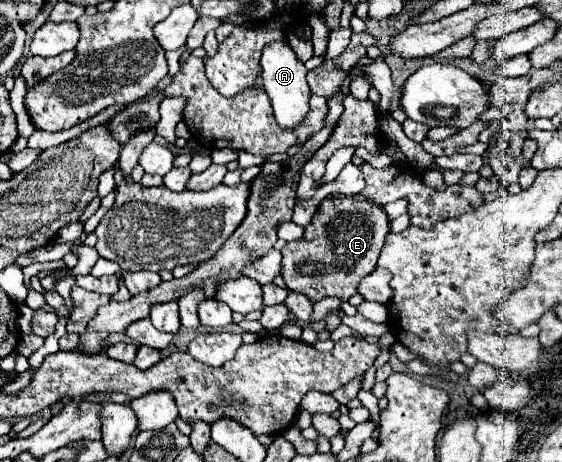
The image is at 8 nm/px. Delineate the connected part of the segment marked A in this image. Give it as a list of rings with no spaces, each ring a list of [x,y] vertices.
[[[273,41],[269,45],[265,45],[265,51],[261,55],[261,77],[263,77],[263,87],[267,91],[267,95],[271,97],[273,103],[273,113],[277,117],[277,123],[285,129],[293,129],[295,125],[299,125],[307,111],[309,111],[309,95],[311,89],[305,81],[307,75],[307,67],[303,61],[297,59],[295,51],[291,49],[289,43],[285,41]]]

